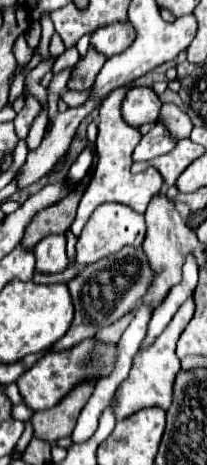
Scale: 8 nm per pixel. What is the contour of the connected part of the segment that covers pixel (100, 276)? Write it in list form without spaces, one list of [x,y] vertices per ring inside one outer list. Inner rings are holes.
[[[132,246],[120,250],[116,256],[104,258],[102,262],[82,268],[82,272],[68,282],[68,290],[74,302],[72,326],[68,328],[68,334],[64,334],[64,338],[60,338],[60,342],[56,342],[52,348],[68,350],[76,342],[92,338],[100,328],[120,320],[126,312],[130,312],[134,306],[140,304],[150,280],[152,280],[152,270],[148,266],[144,250]]]

